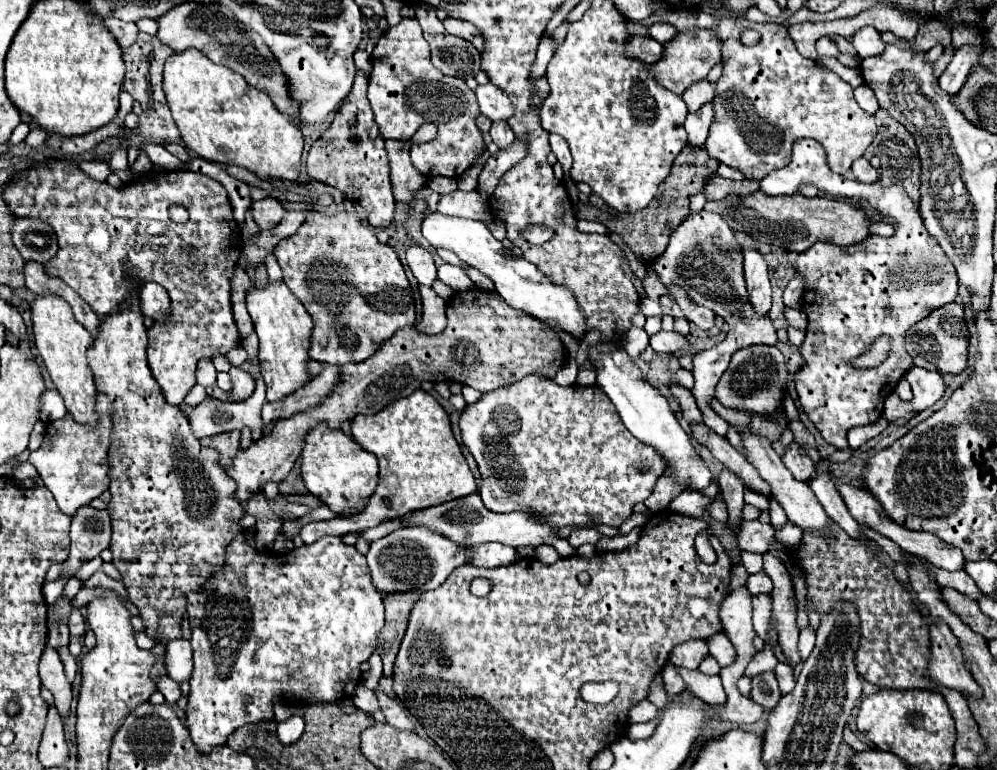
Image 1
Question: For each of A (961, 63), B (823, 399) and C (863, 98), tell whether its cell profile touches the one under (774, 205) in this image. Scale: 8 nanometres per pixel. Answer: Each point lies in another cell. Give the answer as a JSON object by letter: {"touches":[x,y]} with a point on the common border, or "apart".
{"A":"apart","B":{"touches":[834,244]},"C":"apart"}

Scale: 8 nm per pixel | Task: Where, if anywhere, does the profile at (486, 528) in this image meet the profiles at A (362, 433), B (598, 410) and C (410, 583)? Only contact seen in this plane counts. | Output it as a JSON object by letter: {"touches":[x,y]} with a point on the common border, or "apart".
{"A":{"touches":[440,503]},"B":{"touches":[515,510]},"C":{"touches":[438,531]}}

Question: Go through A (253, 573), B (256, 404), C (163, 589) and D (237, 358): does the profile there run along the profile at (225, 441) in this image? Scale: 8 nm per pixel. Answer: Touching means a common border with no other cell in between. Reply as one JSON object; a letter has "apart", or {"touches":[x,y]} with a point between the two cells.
{"A":"apart","B":{"touches":[220,433]},"C":{"touches":[216,450]},"D":"apart"}

